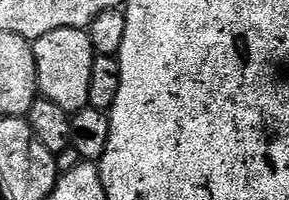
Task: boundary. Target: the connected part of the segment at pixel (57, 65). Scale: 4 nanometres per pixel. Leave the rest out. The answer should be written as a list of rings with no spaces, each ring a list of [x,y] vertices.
[[[62,28],[34,41],[33,47],[40,97],[49,102],[57,102],[61,110],[70,113],[88,107],[89,78],[93,74],[93,62],[97,55],[90,35],[81,28]]]

